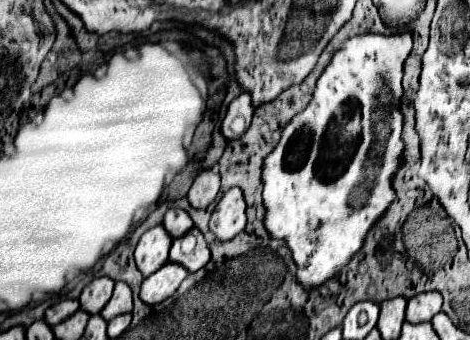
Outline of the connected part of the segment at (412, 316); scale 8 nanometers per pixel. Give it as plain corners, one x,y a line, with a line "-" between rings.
424,292
408,300
406,308
406,320
408,322
428,322
434,314
442,310
442,294
440,292

